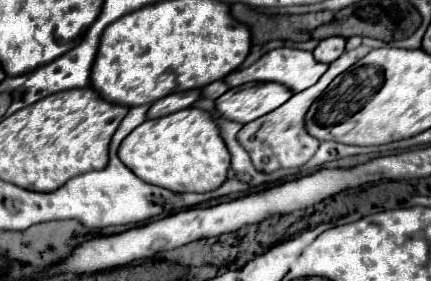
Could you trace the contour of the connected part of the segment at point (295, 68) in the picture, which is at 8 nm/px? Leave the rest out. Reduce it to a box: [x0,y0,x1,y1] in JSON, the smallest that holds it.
[222,47,328,93]

